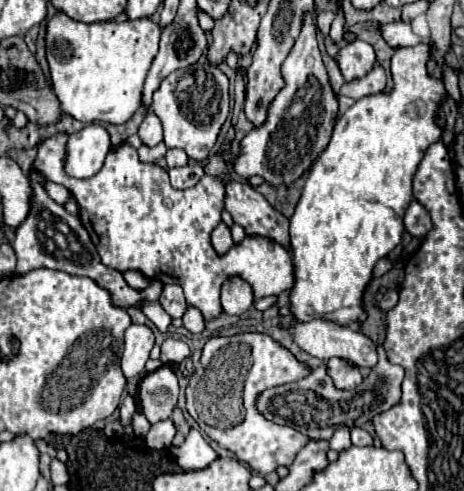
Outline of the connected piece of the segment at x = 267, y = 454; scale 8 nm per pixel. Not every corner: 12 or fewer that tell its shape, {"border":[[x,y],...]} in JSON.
{"border":[[265,333],[211,337],[189,377],[199,429],[267,475],[309,443],[257,411],[311,367]]}

